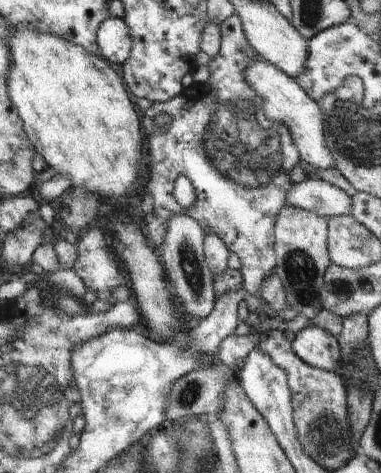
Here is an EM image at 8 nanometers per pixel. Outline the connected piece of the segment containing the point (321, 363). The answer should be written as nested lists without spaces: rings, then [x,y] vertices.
[[[315,324],[299,331],[292,346],[305,363],[317,369],[335,371],[340,366],[339,340]]]

